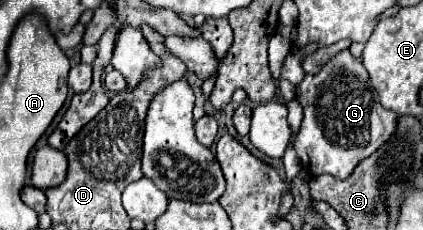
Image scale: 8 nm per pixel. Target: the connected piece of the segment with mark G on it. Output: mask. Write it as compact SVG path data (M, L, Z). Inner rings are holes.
M349 50L337 52L317 74L307 74L297 84L295 100L303 108L303 124L293 146L309 176L351 176L355 166L377 152L397 130L397 114L379 104L369 74Z

